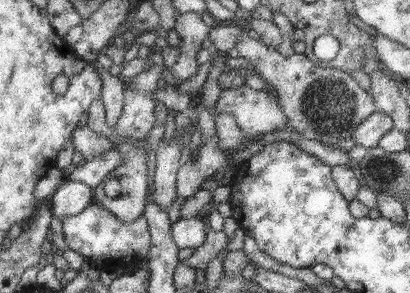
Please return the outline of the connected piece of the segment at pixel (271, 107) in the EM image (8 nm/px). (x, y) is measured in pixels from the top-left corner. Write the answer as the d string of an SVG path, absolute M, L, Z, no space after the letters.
M245 84L237 89L223 88L215 104L215 110L216 112L231 114L251 143L255 142L254 140L259 134L277 132L288 122L288 116L285 116L277 99L271 99L264 91L258 91Z

